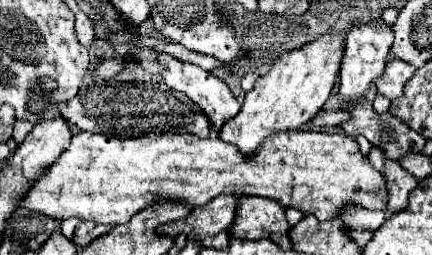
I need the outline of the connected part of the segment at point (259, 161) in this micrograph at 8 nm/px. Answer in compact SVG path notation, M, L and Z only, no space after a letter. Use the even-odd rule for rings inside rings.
M294 129L266 139L266 147L262 147L262 151L258 151L258 155L252 155L250 159L244 159L234 145L220 141L216 135L198 139L190 133L154 133L136 139L116 139L110 135L80 131L72 137L68 149L50 167L44 169L38 183L30 187L30 191L20 199L18 207L40 211L42 215L56 219L78 217L96 223L120 225L126 223L134 213L150 205L150 201L178 199L196 207L210 203L222 193L262 195L278 199L284 207L298 207L304 213L314 213L320 221L336 219L346 207L386 211L388 205L386 179L370 163L370 159L360 153L354 137L342 133Z

